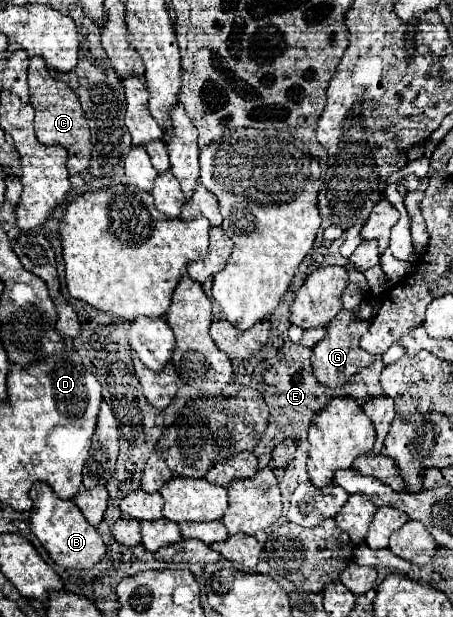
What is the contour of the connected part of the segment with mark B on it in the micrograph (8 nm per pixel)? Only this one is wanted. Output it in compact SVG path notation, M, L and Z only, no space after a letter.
M34 482L30 488L30 498L34 502L32 516L30 516L30 528L48 552L48 556L64 568L90 568L96 564L104 552L106 544L98 530L88 524L80 512L80 508L74 504L74 500L62 500L54 496L52 488L44 482Z

